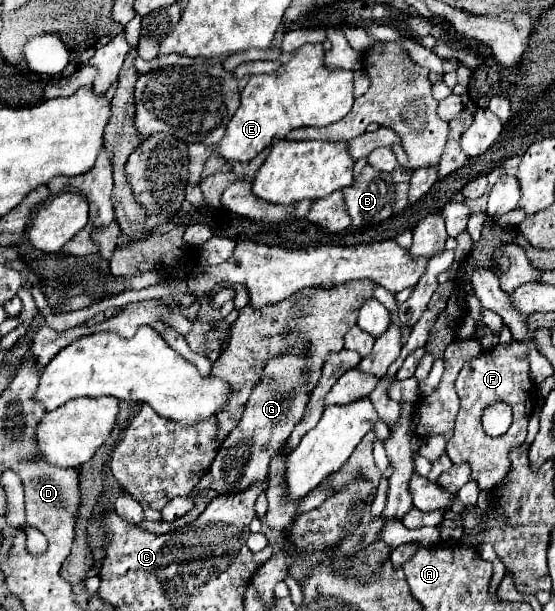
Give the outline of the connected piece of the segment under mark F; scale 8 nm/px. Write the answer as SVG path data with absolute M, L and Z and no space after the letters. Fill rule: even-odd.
M509 341L505 345L495 345L493 349L487 349L481 357L469 361L457 381L457 395L461 399L459 415L453 427L453 433L447 437L447 449L445 453L453 463L469 463L473 471L473 479L479 483L479 489L489 491L495 483L499 483L507 469L509 459L507 453L511 447L519 445L527 437L527 421L529 415L535 411L537 403L537 387L533 385L529 377L529 361L527 361L527 347L519 341ZM505 401L513 409L513 423L509 431L501 437L489 437L481 435L481 413L489 403Z

